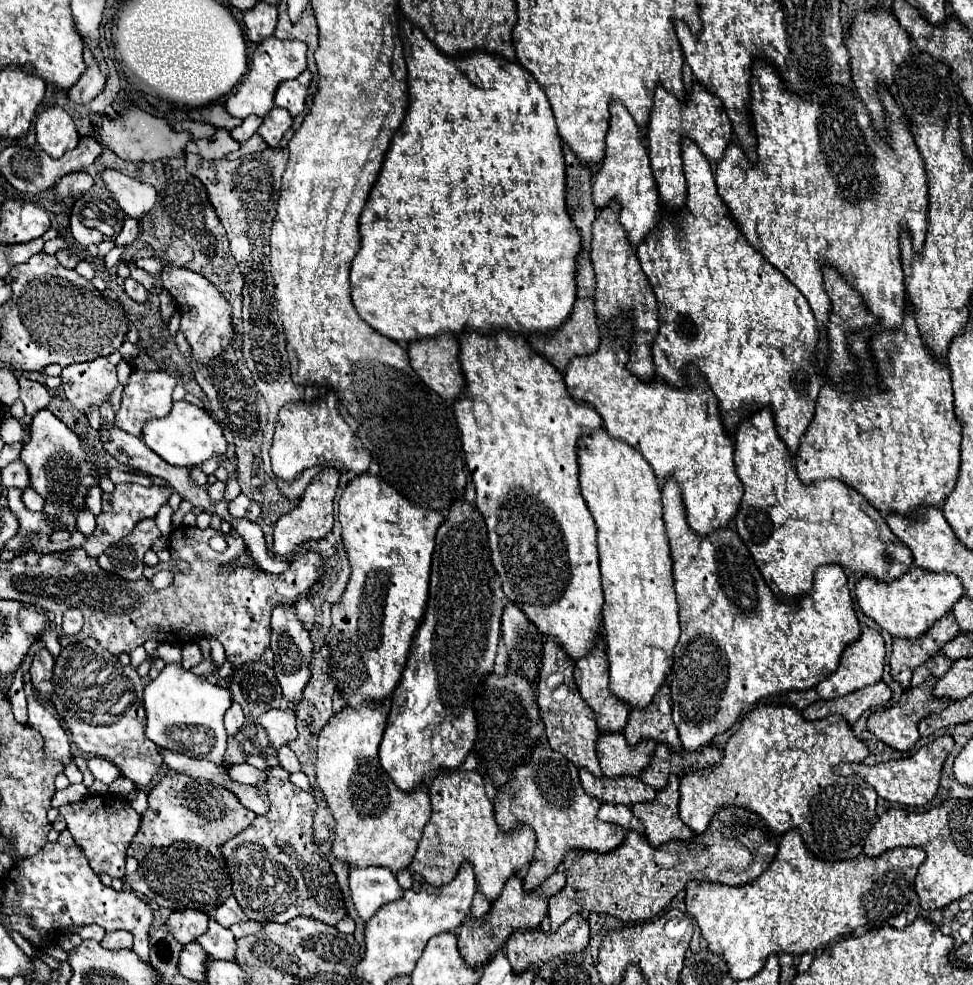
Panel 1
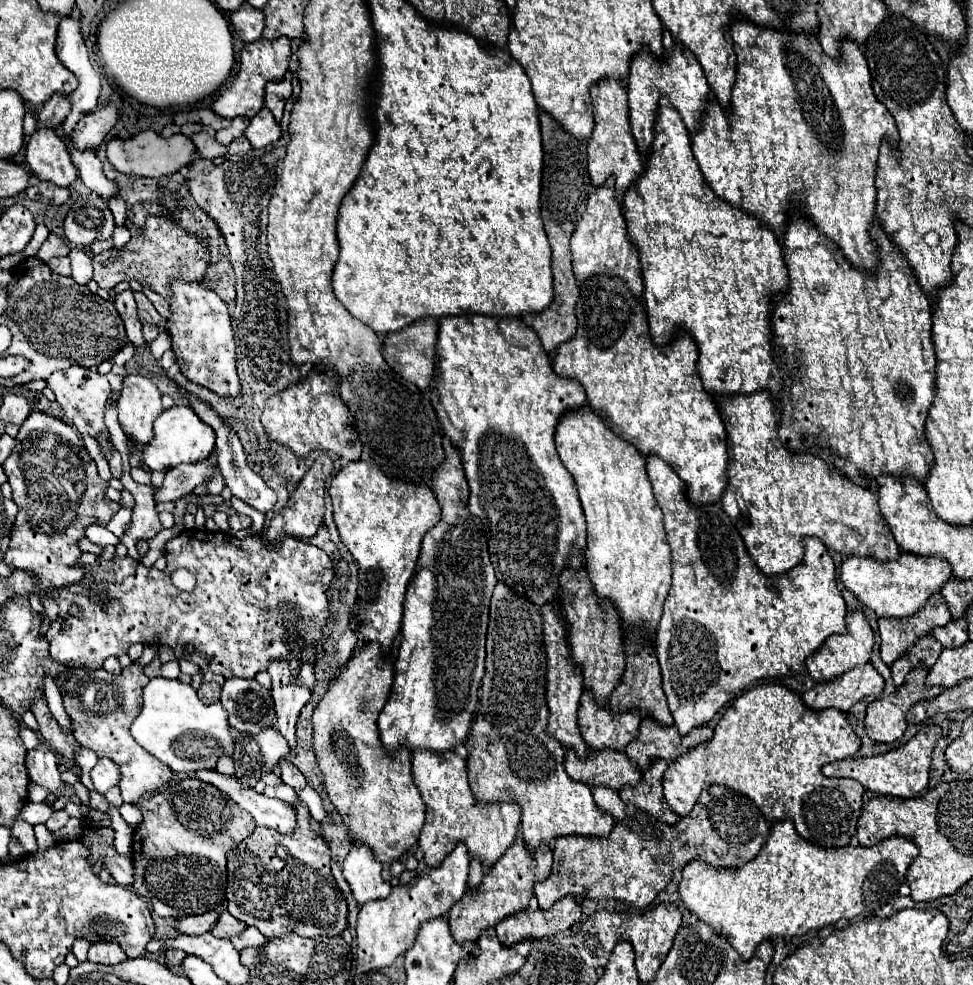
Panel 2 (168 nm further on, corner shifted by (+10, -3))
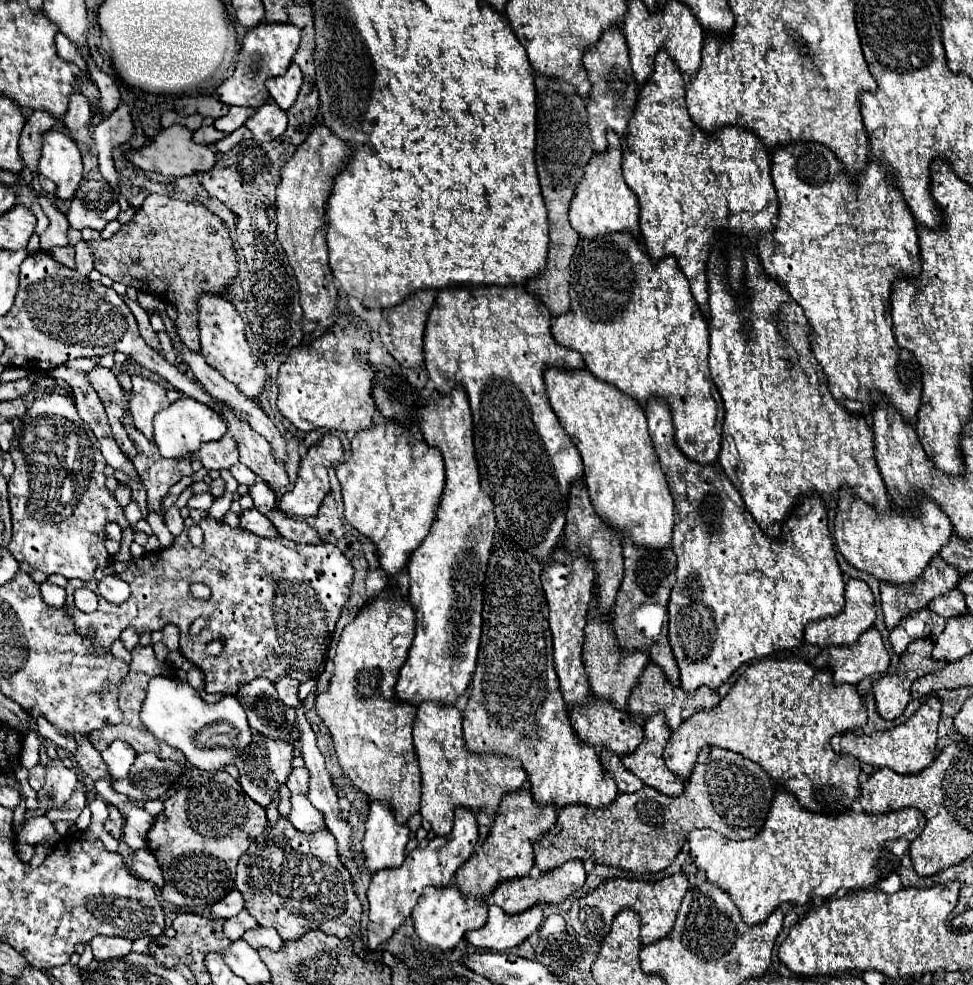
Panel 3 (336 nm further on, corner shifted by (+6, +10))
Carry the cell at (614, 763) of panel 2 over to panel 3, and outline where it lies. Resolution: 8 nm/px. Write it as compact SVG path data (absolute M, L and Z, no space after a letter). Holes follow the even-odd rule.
M593 699L583 707L575 707L573 711L569 711L569 719L571 719L573 731L579 735L579 739L583 743L597 747L597 751L607 749L619 757L631 755L643 739L643 727L633 725L627 711L621 711L621 709L617 709L611 703L605 703L601 699Z

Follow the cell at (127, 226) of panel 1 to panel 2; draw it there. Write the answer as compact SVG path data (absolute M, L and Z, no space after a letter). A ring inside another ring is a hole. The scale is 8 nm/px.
M115 196L115 198L111 198L107 204L109 204L109 208L111 208L113 216L115 216L115 224L117 224L117 226L125 224L125 218L127 218L127 210L125 210L125 202L123 202L123 198Z

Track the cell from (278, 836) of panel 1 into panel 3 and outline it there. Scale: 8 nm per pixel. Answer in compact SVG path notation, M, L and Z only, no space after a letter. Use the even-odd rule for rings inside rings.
M279 817L275 827L267 827L241 855L239 865L237 865L237 877L235 877L235 889L245 895L245 907L247 911L257 919L259 925L263 927L273 927L279 931L283 939L297 939L309 929L319 929L327 935L337 935L341 939L345 937L355 937L359 931L357 929L361 921L361 903L353 891L353 883L349 879L349 871L341 867L337 847L335 847L333 835L323 827L321 831L315 831L313 835L305 835L297 831L285 817Z

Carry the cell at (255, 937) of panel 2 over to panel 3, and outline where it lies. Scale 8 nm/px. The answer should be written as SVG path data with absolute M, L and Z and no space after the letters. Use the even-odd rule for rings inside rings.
M255 927L253 931L247 931L243 935L243 939L253 947L253 949L259 949L259 947L269 947L269 949L279 949L279 945L283 943L283 939L279 937L279 933L275 929L267 929L267 927Z

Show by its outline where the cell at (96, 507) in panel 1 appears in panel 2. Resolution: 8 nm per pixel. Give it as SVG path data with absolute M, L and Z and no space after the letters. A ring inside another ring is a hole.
M126 507L120 508L120 510L113 516L111 522L106 524L106 528L111 530L118 538L124 533L124 526L131 522L132 510Z

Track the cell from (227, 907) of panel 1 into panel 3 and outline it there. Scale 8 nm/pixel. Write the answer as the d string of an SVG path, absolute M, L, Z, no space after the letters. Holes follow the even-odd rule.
M247 909L241 911L239 915L227 919L227 921L223 923L223 931L225 931L225 935L227 935L231 941L241 939L241 935L243 935L247 929L253 929L253 927L257 927L257 921L249 915Z

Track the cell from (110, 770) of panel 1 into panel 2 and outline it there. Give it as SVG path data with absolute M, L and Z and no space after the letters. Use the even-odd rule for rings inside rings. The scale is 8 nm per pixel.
M99 758L95 768L91 770L91 780L95 784L95 790L101 794L105 794L111 786L119 784L119 778L121 778L119 766L109 758Z

